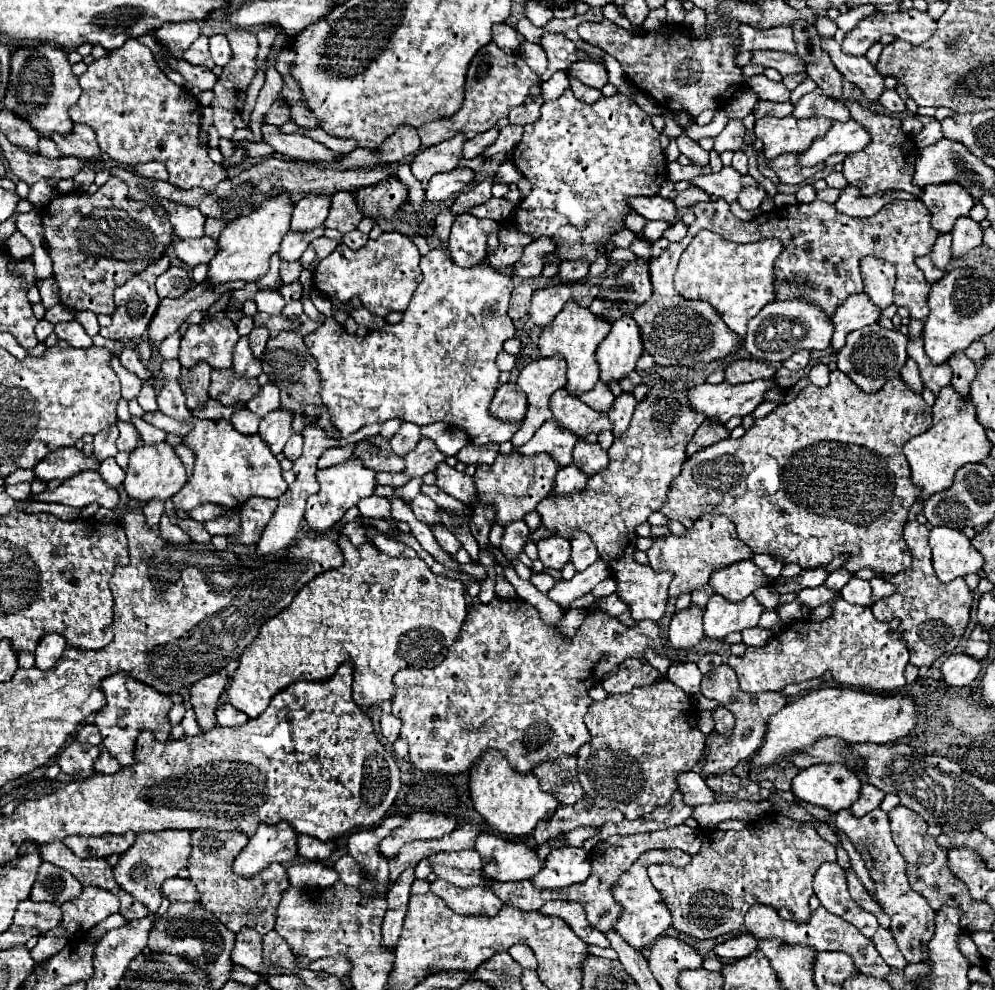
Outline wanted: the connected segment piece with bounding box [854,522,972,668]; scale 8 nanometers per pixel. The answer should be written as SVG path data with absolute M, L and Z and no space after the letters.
M908 522L904 526L904 540L912 552L912 564L906 572L896 575L885 575L873 570L860 569L854 576L870 581L873 577L881 577L896 586L896 592L888 598L878 600L872 606L872 614L880 622L888 622L898 618L900 620L900 638L906 642L910 652L910 664L914 666L930 666L936 658L946 652L952 652L964 636L964 630L970 620L970 606L972 606L972 592L968 590L964 578L952 580L948 584L940 582L934 574L930 562L930 546L928 546L928 528L920 522Z

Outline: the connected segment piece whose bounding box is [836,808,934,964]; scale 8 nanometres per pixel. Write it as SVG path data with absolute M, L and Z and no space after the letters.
M876 808L870 814L866 814L864 818L856 818L848 810L840 810L836 814L836 828L848 836L848 840L854 844L854 848L862 856L862 860L864 860L868 872L870 872L870 878L872 878L872 882L876 886L876 898L878 898L880 906L892 918L890 932L894 934L904 958L908 962L912 962L912 964L922 962L924 960L922 946L934 934L932 932L932 928L934 928L934 910L930 908L930 904L918 892L914 892L908 886L906 864L904 864L902 854L898 852L898 848L892 842L888 814L882 812L880 808Z

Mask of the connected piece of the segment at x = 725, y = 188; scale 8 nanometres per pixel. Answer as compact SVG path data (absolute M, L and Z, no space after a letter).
M722 168L718 174L712 174L712 172L706 172L706 174L700 174L696 178L690 180L694 186L702 188L706 194L710 196L718 196L718 198L724 198L728 204L734 202L738 198L738 192L742 190L742 184L740 184L740 174L734 170L734 168Z

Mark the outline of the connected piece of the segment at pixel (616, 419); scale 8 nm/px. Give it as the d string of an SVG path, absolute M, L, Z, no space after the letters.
M622 392L618 398L614 398L614 404L608 412L608 418L614 424L614 430L612 430L614 436L620 436L626 432L630 418L634 414L634 406L636 406L636 400L634 400L632 392Z

